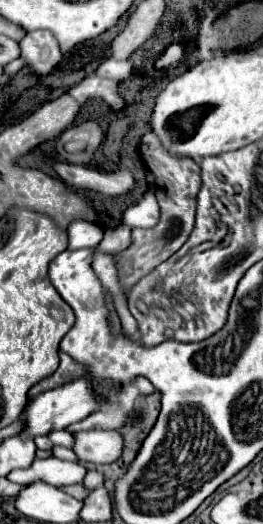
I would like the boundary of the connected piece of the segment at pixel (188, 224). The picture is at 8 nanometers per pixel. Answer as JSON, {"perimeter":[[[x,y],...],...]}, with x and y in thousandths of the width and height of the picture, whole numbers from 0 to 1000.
{"perimeter":[[[578,252],[540,260],[532,298],[540,298],[548,313],[586,328],[593,355],[616,363],[593,374],[601,393],[608,393],[608,424],[570,439],[510,435],[502,439],[502,466],[479,477],[426,489],[433,500],[441,500],[441,515],[449,515],[449,534],[456,534],[479,561],[502,553],[502,546],[540,527],[555,527],[578,511],[593,511],[631,492],[646,492],[715,458],[715,450],[722,450],[722,443],[738,435],[745,370],[760,363],[760,321],[753,321],[753,313],[738,305],[722,305],[722,302],[654,302],[608,279],[601,263]]]}

